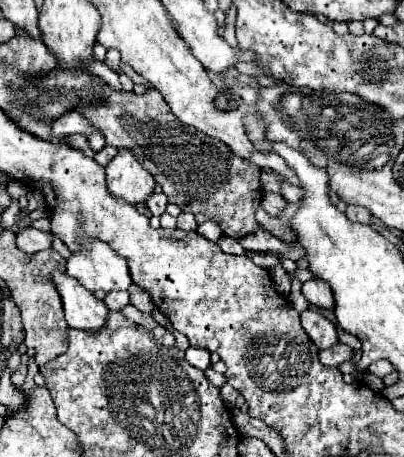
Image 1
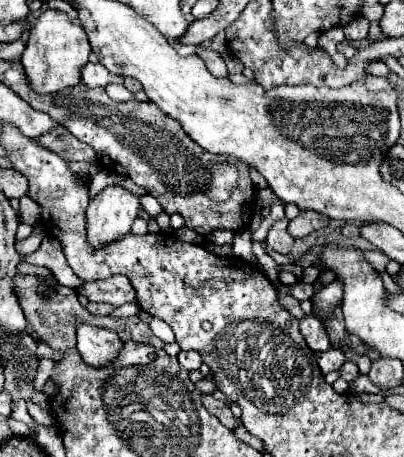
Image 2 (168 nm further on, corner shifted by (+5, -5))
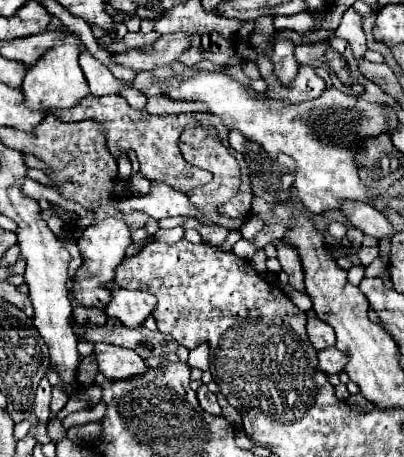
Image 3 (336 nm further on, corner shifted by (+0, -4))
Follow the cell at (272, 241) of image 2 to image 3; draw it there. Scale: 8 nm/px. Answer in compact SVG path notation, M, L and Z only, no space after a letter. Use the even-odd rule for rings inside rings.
M285 241L277 243L277 259L283 267L283 271L289 275L289 283L299 289L301 293L305 293L303 287L303 267L301 267L301 257L297 253L297 249Z

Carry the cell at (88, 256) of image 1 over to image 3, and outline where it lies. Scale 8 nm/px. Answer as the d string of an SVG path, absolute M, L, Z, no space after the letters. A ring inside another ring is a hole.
M123 287L113 289L111 301L105 305L105 313L109 317L117 317L125 327L141 325L151 315L153 309L155 309L155 295Z

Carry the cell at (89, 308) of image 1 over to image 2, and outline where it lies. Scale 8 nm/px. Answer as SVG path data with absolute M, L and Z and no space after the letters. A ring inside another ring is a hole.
M78 324L78 352L82 360L94 368L110 364L122 350L122 340L114 330L94 328L90 324Z

